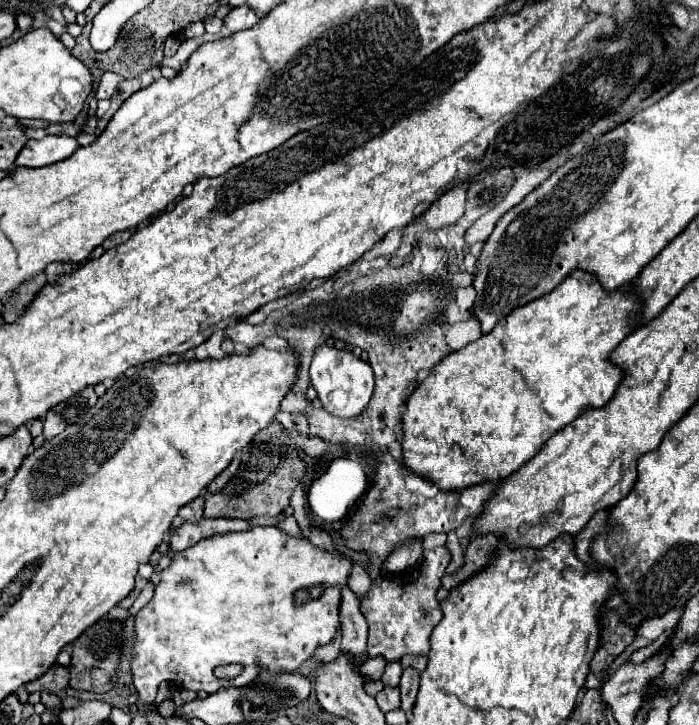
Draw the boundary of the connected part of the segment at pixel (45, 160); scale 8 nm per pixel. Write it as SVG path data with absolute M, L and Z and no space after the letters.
M47 135L42 140L28 140L20 150L16 164L28 168L40 168L68 158L78 148L76 138L66 135Z

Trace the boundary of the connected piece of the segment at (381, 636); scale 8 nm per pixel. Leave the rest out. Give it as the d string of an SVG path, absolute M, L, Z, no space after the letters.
M448 546L434 550L424 548L422 562L404 574L378 576L372 582L368 596L360 602L360 610L368 620L368 656L384 656L388 662L400 660L404 654L428 654L428 638L440 622L442 612L436 600L440 578L450 564L452 554Z

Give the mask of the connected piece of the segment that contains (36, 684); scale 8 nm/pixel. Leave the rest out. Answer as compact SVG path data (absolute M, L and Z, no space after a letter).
M52 664L40 678L32 680L26 684L26 690L32 692L42 692L48 690L52 694L60 694L66 686L68 686L68 668L60 666L60 664Z

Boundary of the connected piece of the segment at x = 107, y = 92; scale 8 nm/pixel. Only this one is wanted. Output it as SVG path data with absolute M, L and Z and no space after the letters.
M102 74L100 78L100 84L98 84L98 90L96 90L96 100L104 100L104 98L110 98L116 90L116 86L122 82L122 76L116 76L116 74Z

